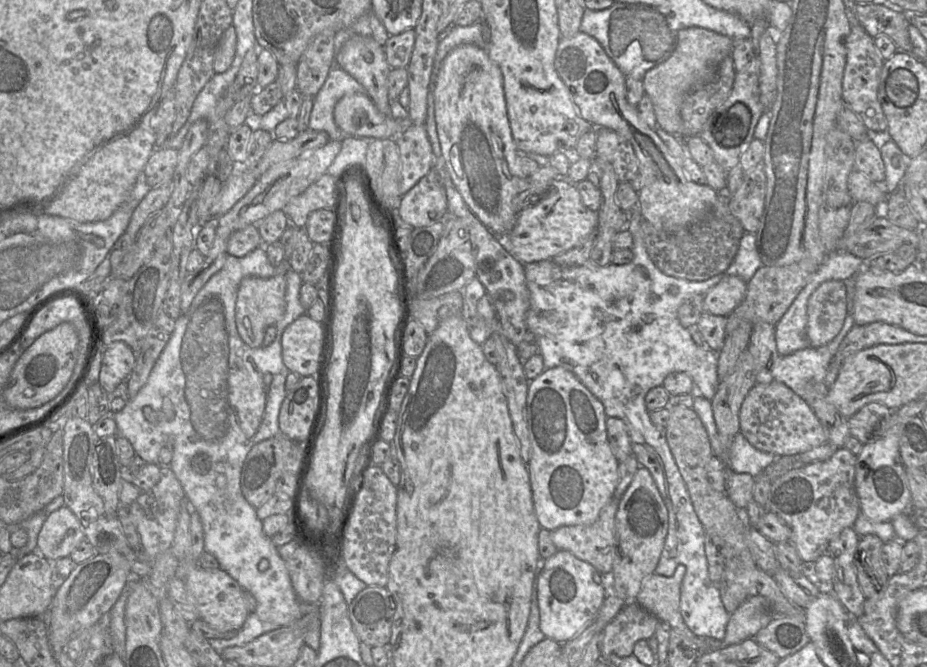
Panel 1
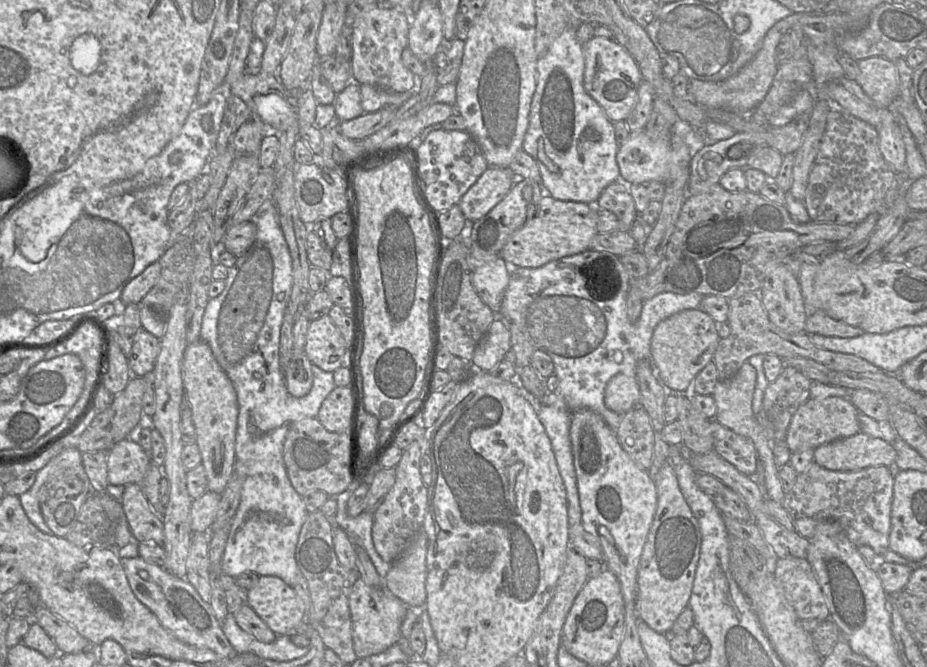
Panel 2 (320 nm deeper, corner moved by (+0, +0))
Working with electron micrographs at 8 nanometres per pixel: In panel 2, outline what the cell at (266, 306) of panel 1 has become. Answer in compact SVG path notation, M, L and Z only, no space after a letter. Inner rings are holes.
M304 351L285 353L280 356L285 387L294 397L306 396L313 385L312 363Z

